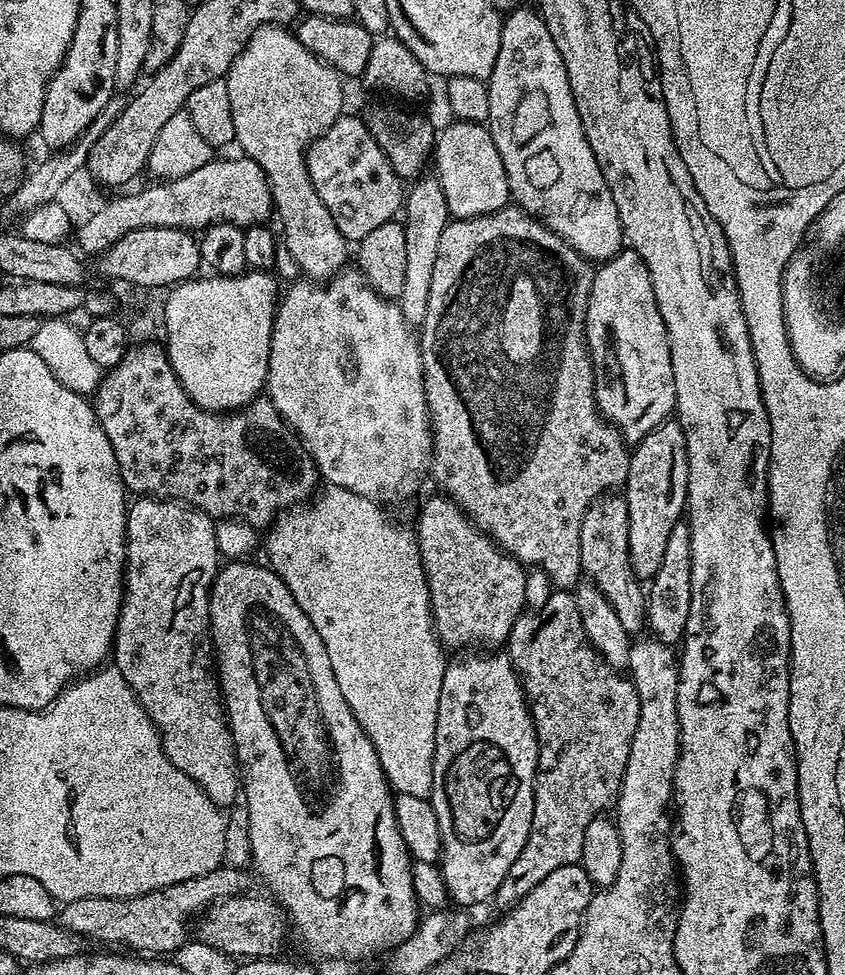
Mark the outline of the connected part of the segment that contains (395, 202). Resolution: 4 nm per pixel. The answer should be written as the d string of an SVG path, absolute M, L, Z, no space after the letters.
M342 114L308 147L308 169L318 190L318 198L326 202L326 210L334 218L338 230L349 242L358 242L370 230L397 219L406 199L406 184L382 152L382 146L370 134L367 123L356 116Z

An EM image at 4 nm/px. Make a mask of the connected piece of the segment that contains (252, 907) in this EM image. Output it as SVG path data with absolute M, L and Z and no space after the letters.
M227 896L224 900L217 900L211 908L207 909L199 917L200 934L198 940L206 946L212 946L216 950L224 952L231 958L272 958L284 944L284 935L289 935L290 921L281 905L275 899L264 896Z

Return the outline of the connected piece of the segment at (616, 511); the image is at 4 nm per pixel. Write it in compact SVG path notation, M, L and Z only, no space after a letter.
M623 495L599 496L588 507L586 518L582 520L582 562L580 566L583 575L588 577L591 583L596 584L598 590L602 590L602 594L606 594L606 602L614 606L614 614L618 614L623 628L629 634L640 634L636 632L645 631L648 618L648 598L641 577L636 576L634 566L630 566L630 518L628 517L628 503L624 501Z

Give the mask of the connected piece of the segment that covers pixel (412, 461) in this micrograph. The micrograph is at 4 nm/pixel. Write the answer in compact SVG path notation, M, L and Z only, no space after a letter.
M341 270L327 282L313 282L300 278L297 284L288 288L279 301L276 318L272 321L272 341L270 342L270 358L268 359L267 399L271 400L285 424L300 437L305 450L312 456L316 471L321 477L328 479L333 488L350 490L354 494L362 494L362 498L370 498L376 504L389 506L395 500L404 500L412 495L423 476L429 475L432 466L432 420L428 417L428 403L424 389L424 366L420 353L420 341L413 325L408 323L399 303L389 297L379 296L365 280L359 270Z

